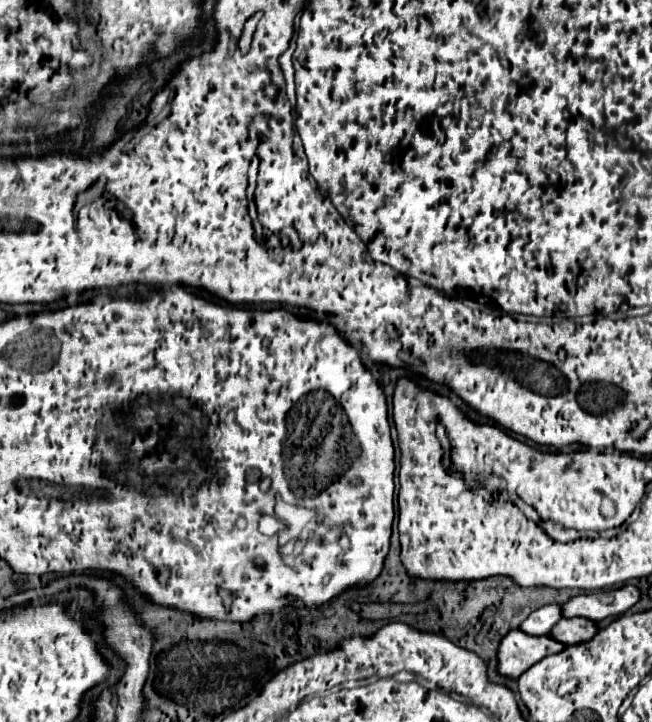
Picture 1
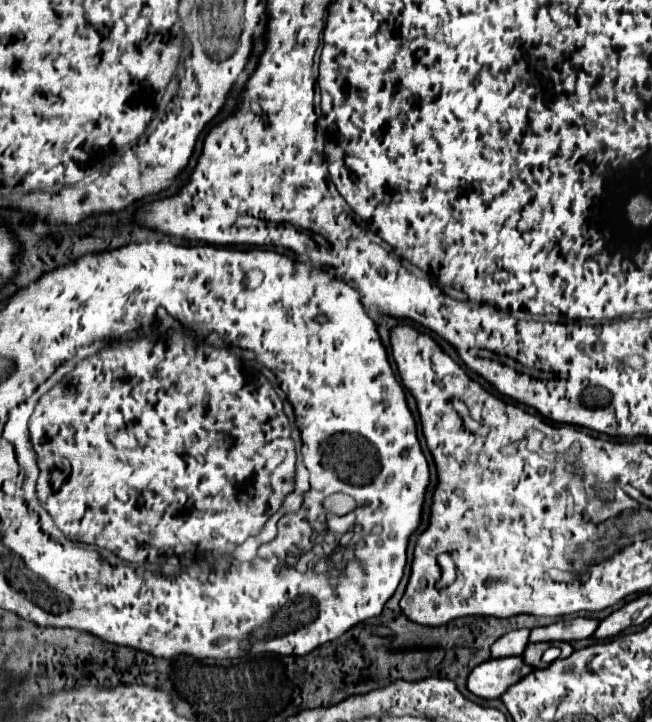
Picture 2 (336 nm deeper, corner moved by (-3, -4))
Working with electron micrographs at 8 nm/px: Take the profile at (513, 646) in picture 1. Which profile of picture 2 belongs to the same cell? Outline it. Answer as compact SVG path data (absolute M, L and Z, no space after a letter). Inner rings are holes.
M519 656L487 660L473 668L467 688L479 698L493 700L499 698L511 684L517 684L521 678L525 678L531 670L533 668L523 664Z

